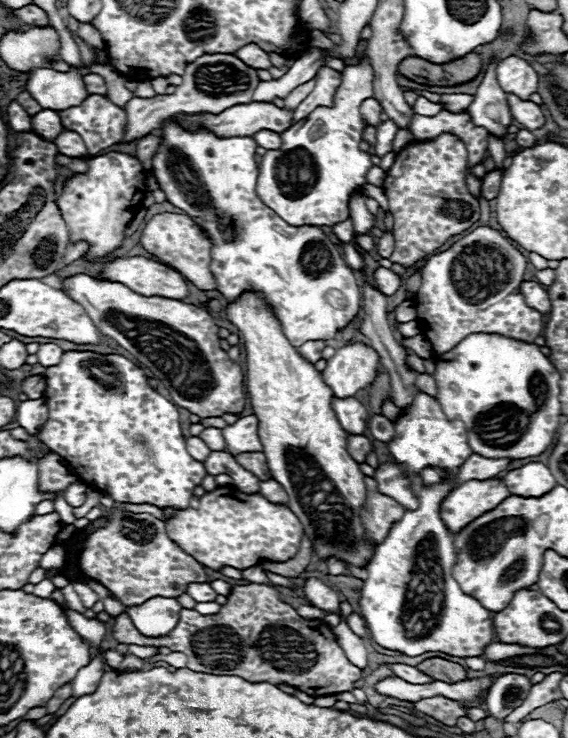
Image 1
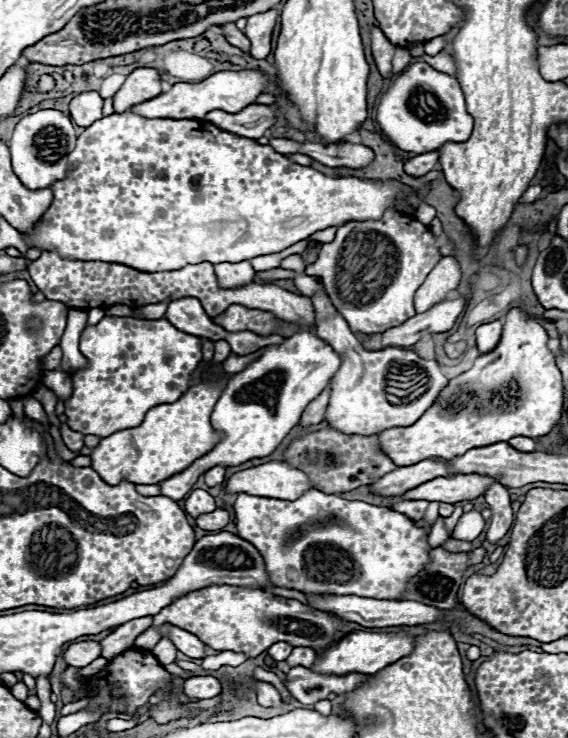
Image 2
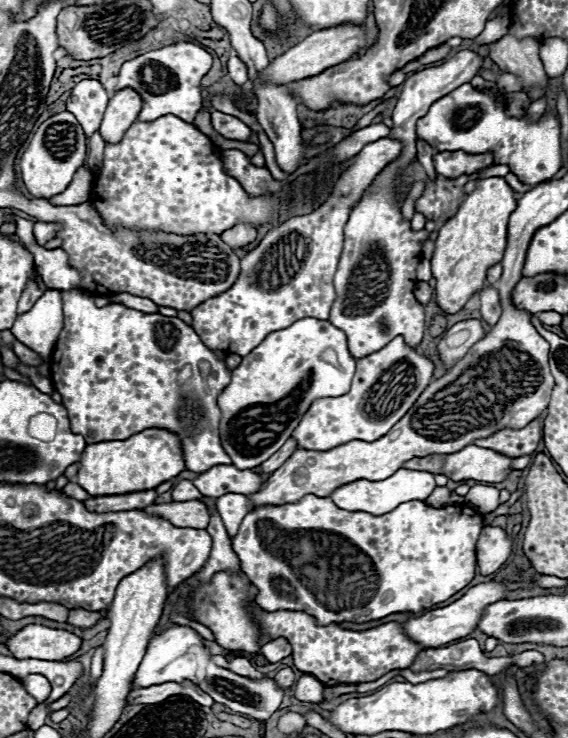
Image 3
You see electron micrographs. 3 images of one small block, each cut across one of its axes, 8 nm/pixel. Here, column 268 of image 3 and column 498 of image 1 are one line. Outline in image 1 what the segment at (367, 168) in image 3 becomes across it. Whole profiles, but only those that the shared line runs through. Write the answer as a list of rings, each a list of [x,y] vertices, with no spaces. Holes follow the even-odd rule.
[[[478,226],[446,252],[426,260],[422,286],[414,296],[422,334],[436,352],[450,350],[458,346],[466,334],[476,332],[506,334],[508,338],[534,342],[544,330],[544,316],[524,302],[520,292],[524,272],[526,258],[512,246],[512,240],[490,226]]]

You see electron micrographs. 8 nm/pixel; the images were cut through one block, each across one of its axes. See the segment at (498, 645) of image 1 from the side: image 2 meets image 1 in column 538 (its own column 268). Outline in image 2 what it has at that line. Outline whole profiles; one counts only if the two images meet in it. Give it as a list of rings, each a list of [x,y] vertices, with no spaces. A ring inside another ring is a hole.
[[[276,642],[276,644],[272,644],[272,646],[268,648],[268,654],[270,654],[276,662],[282,662],[282,660],[288,658],[288,654],[292,652],[292,648],[294,648],[294,646],[290,646],[288,642]]]

